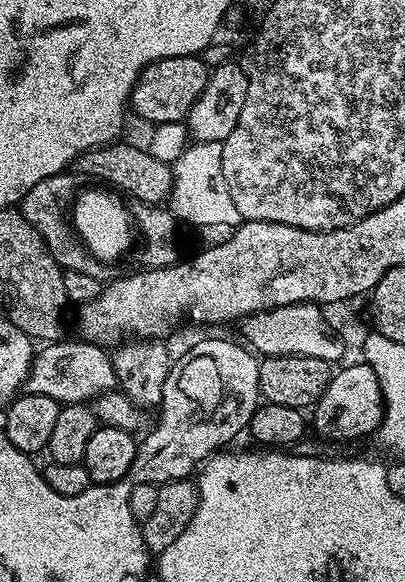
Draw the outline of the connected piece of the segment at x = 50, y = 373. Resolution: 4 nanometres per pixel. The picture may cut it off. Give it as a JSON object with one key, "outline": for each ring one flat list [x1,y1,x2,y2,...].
{"outline":[[60,341,40,346,27,371,25,391,29,395,53,397,60,405,94,401,109,391,116,390,115,370,111,355,97,343]]}

